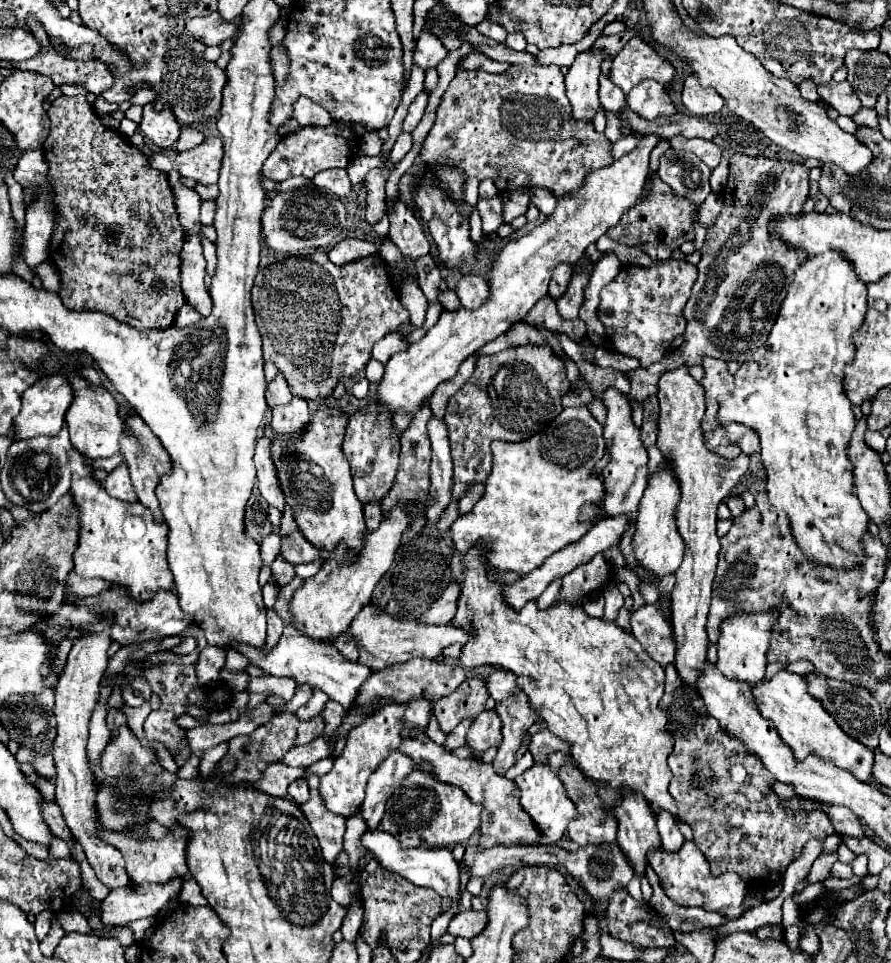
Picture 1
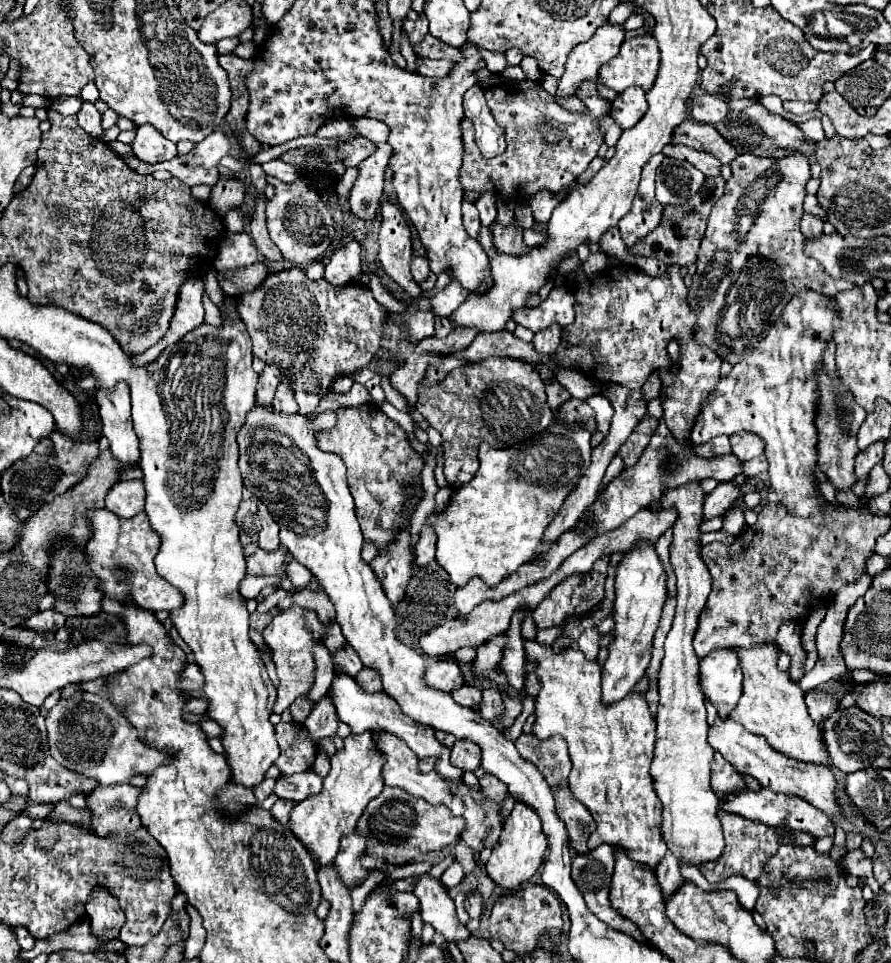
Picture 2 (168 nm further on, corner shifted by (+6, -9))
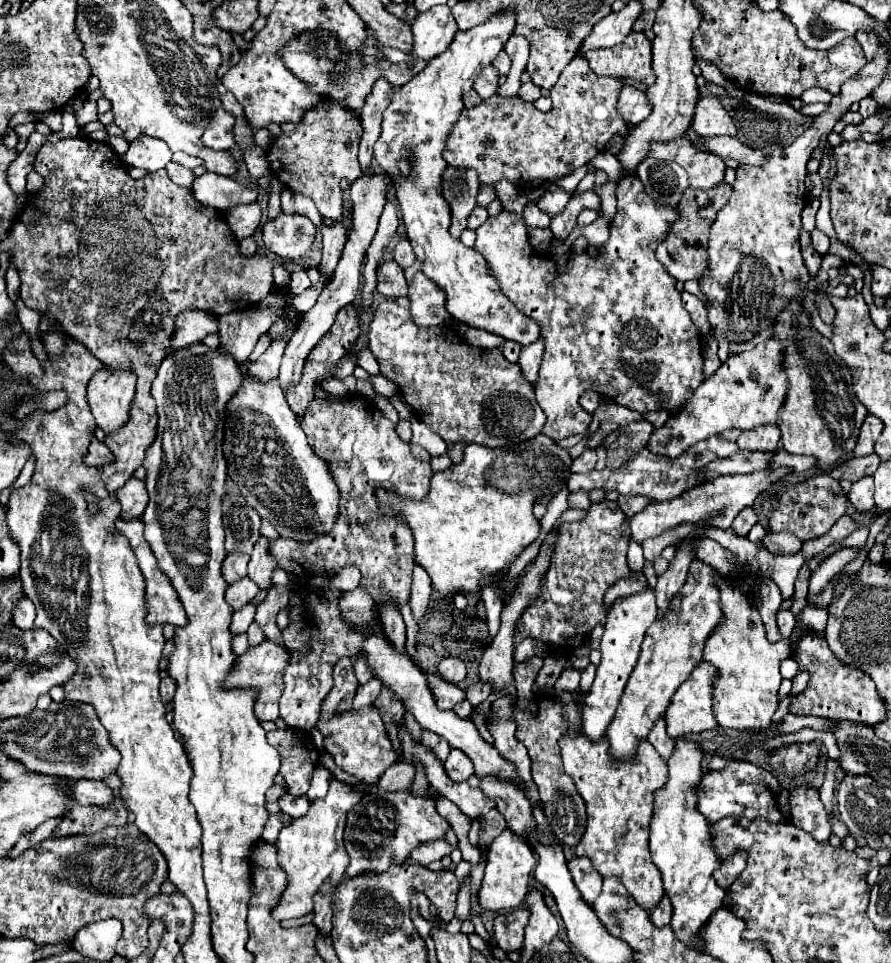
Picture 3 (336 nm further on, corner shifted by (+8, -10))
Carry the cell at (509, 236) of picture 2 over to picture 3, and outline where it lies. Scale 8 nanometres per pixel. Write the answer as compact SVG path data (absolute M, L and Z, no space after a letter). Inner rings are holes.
M634 175L624 177L618 183L616 199L618 211L610 225L610 239L600 249L596 259L574 253L536 253L528 243L528 227L518 213L502 211L498 217L488 217L488 221L476 229L478 239L474 249L488 261L488 267L500 283L502 293L524 315L540 323L546 351L534 391L538 405L548 417L542 433L554 441L584 433L588 429L592 415L579 404L580 393L584 391L596 391L640 413L666 409L670 415L674 415L690 401L692 393L706 379L698 331L684 309L678 289L674 287L674 277L654 257L658 241L664 241L664 235L676 221L678 211L660 207L656 201L652 201L652 197L646 195L644 185L640 185L640 179Z

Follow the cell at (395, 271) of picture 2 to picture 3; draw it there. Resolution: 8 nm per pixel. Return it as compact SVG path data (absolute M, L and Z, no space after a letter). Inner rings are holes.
M384 261L378 267L378 293L386 297L402 297L408 293L408 281L404 277L404 271L396 261Z

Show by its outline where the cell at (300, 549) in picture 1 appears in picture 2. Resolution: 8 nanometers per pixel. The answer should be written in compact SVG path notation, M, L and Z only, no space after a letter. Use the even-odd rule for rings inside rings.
M260 548L246 556L246 574L252 574L252 576L284 576L286 574L286 564L284 564L284 558L286 558L286 550L284 548L278 548L278 552L274 554L268 554L268 552L262 552Z

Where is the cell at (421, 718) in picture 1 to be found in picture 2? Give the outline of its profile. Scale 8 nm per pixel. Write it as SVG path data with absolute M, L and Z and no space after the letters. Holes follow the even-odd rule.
M340 674L332 682L332 694L334 694L338 718L352 728L352 734L362 734L366 730L388 730L390 734L394 734L402 742L406 742L408 748L418 758L436 758L434 770L438 772L438 776L450 784L452 794L458 790L458 786L462 784L462 770L458 770L450 764L450 750L436 740L432 728L422 728L422 724L414 724L414 720L410 720L410 716L398 712L398 704L394 704L394 700L390 700L390 696L386 696L386 692L376 692L376 694L362 692L362 688L358 688L358 684L350 676Z

